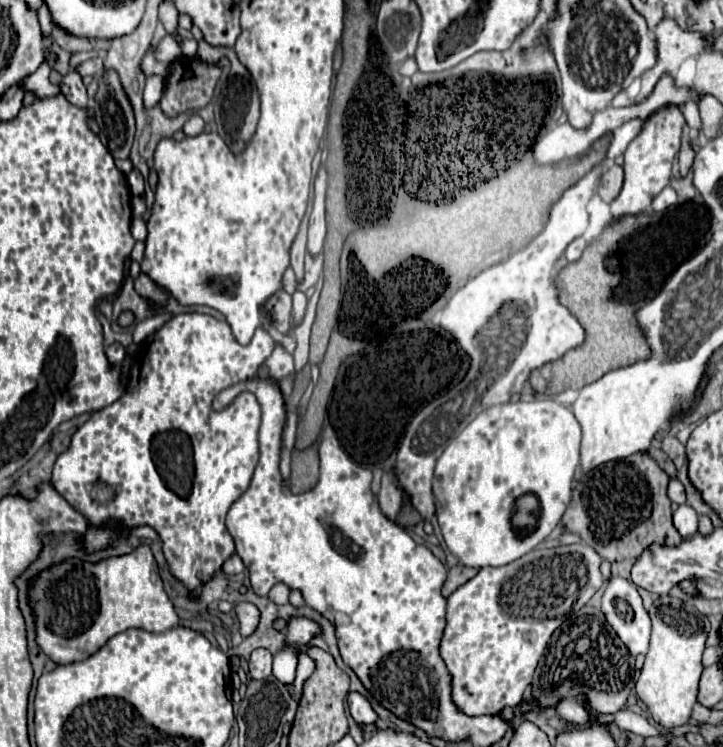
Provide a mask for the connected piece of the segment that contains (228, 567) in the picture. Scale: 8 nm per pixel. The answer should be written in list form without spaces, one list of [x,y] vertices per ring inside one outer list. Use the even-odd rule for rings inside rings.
[[[232,554],[226,562],[224,562],[224,566],[222,566],[222,572],[224,574],[238,574],[238,572],[242,572],[244,570],[244,564],[242,564],[242,560],[240,560],[240,556],[238,554]]]

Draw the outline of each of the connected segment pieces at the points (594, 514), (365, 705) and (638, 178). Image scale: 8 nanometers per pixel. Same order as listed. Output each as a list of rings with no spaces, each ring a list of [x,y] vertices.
[[[638,452],[636,456],[628,456],[626,460],[602,464],[602,468],[598,466],[596,470],[584,474],[578,488],[572,492],[572,502],[562,518],[562,524],[566,530],[582,536],[582,540],[588,546],[592,546],[608,562],[624,560],[624,558],[638,558],[640,552],[652,542],[660,542],[660,544],[680,542],[680,534],[672,526],[670,498],[666,492],[668,492],[666,472],[654,462],[650,454]]]
[[[360,692],[348,694],[348,710],[358,724],[374,724],[378,720],[378,714],[372,710],[370,702]]]
[[[662,106],[656,110],[646,122],[642,132],[630,142],[630,146],[624,152],[624,188],[620,196],[610,204],[612,220],[618,220],[628,214],[642,214],[650,208],[654,196],[662,192],[664,186],[670,182],[670,170],[672,170],[672,160],[678,154],[680,148],[680,136],[682,136],[682,126],[686,124],[682,112],[678,106]]]

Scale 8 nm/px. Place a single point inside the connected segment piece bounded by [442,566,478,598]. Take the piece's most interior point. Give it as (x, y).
(458, 575)

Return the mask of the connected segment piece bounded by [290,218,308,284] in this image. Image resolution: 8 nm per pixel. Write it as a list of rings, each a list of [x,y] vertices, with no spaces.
[[[304,218],[302,226],[300,226],[300,232],[292,244],[292,262],[290,266],[294,268],[294,274],[296,274],[296,282],[302,284],[304,282],[304,256],[306,256],[306,232],[308,232],[308,218]]]

